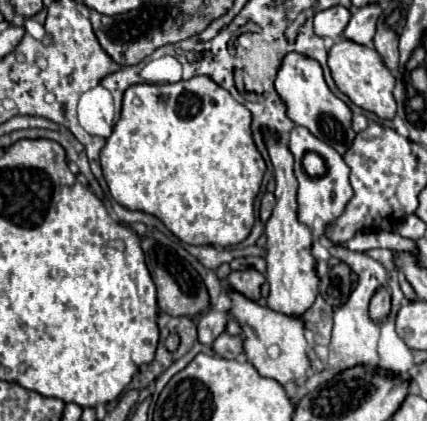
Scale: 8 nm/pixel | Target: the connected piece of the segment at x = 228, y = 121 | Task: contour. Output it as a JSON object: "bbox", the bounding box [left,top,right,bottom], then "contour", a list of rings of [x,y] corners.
{"bbox":[100,76,266,246],"contour":[[[194,76],[190,80],[180,80],[176,84],[134,84],[124,92],[124,104],[122,104],[122,114],[120,120],[114,126],[114,132],[110,134],[110,138],[106,140],[102,152],[100,152],[100,164],[104,170],[104,178],[108,182],[110,194],[112,198],[130,208],[130,210],[142,210],[148,212],[156,218],[160,218],[166,228],[178,236],[182,242],[186,244],[194,244],[194,246],[204,246],[204,244],[220,244],[220,246],[234,246],[240,244],[242,240],[248,238],[252,226],[254,226],[254,198],[260,190],[262,184],[262,176],[266,172],[266,164],[262,154],[256,150],[254,140],[252,140],[252,130],[250,130],[250,122],[252,116],[248,112],[246,106],[238,104],[230,92],[226,92],[222,86],[214,84],[214,80],[210,80],[210,76]]]}

